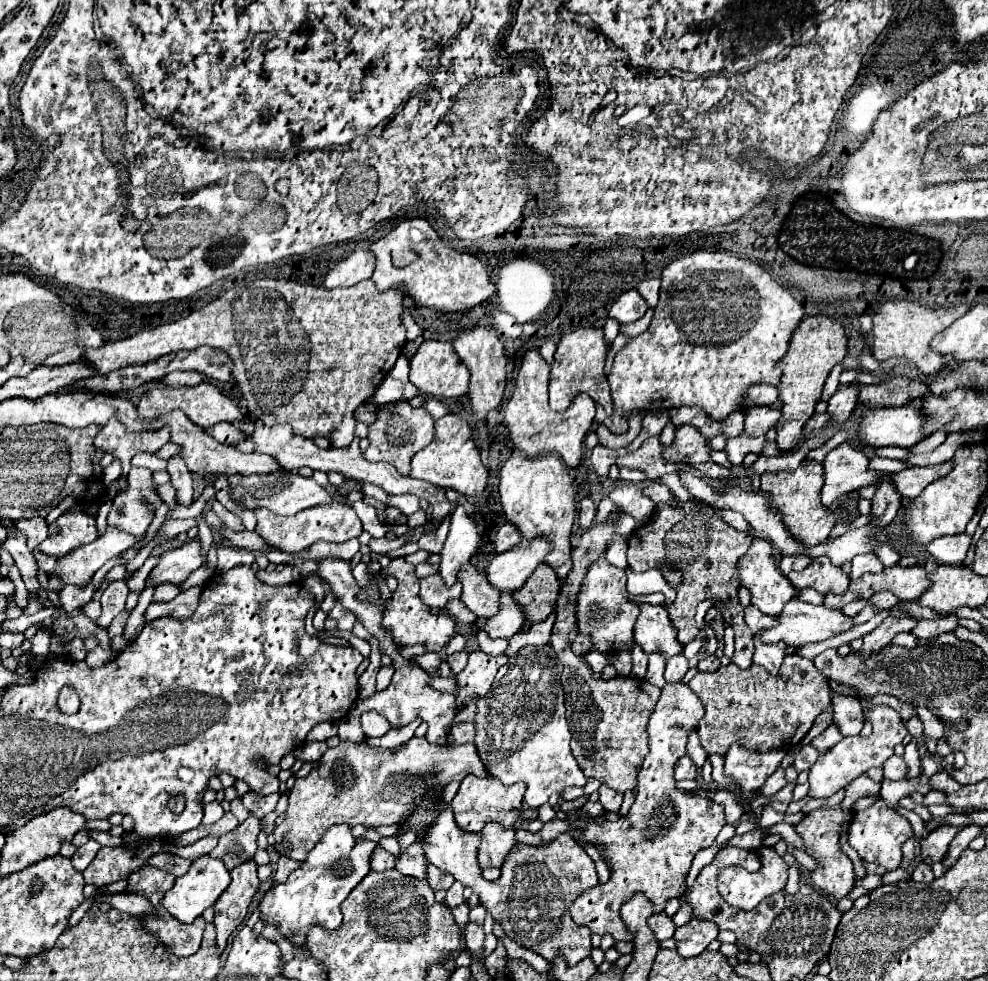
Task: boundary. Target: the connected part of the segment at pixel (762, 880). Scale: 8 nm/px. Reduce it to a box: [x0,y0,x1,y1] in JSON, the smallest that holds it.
[718,846,788,910]

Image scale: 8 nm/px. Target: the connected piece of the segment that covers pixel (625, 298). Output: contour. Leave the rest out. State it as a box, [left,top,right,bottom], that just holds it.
[610,288,648,324]

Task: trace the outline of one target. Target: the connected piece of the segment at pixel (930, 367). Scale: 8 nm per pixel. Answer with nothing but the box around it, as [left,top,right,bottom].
[874,300,970,376]

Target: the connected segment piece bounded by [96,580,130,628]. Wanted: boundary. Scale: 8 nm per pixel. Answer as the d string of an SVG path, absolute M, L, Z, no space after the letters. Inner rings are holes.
M114 580L110 582L104 592L102 592L102 598L100 598L100 604L102 604L102 614L100 618L96 620L98 626L102 628L108 628L110 622L126 608L126 598L128 598L130 590L126 586L124 580Z

